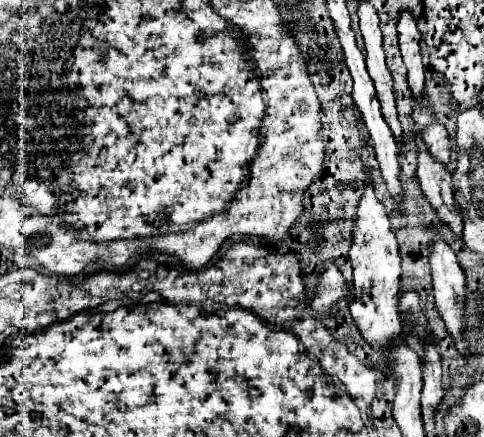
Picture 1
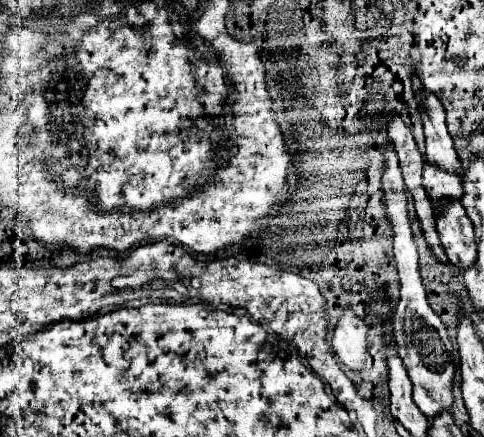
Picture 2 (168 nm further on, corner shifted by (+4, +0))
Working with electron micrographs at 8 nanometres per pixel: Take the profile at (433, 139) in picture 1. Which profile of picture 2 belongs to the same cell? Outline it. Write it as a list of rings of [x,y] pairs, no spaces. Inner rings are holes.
[[[424,166],[422,184],[424,184],[424,188],[428,192],[428,198],[432,200],[434,208],[436,208],[436,200],[440,196],[448,196],[448,200],[460,200],[460,196],[464,194],[460,176],[444,172],[436,166]]]

